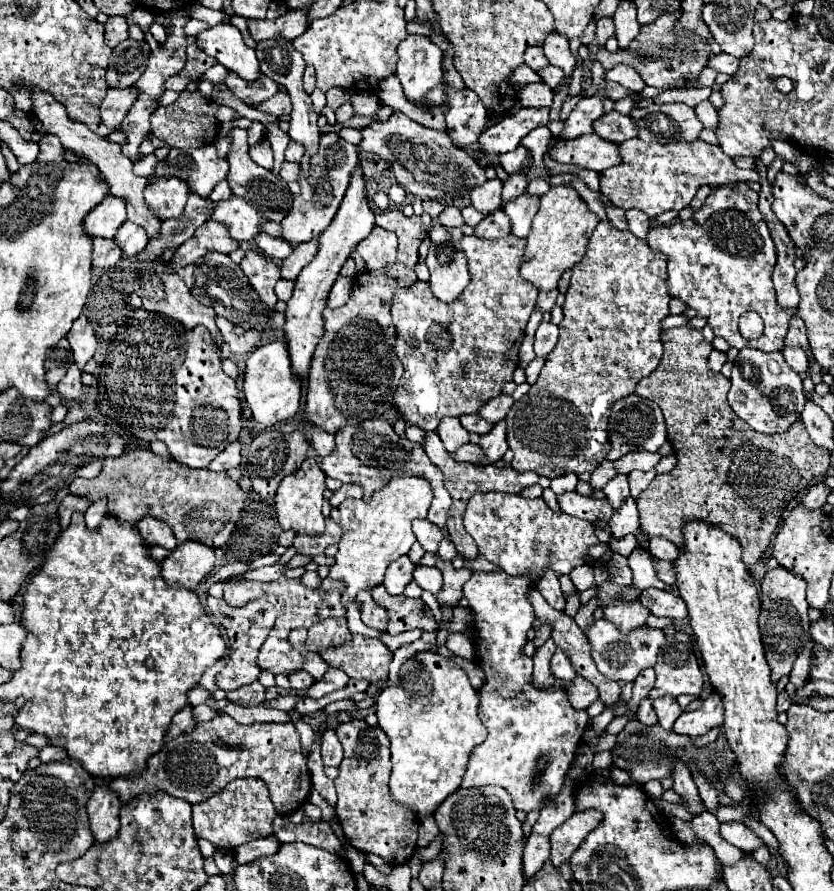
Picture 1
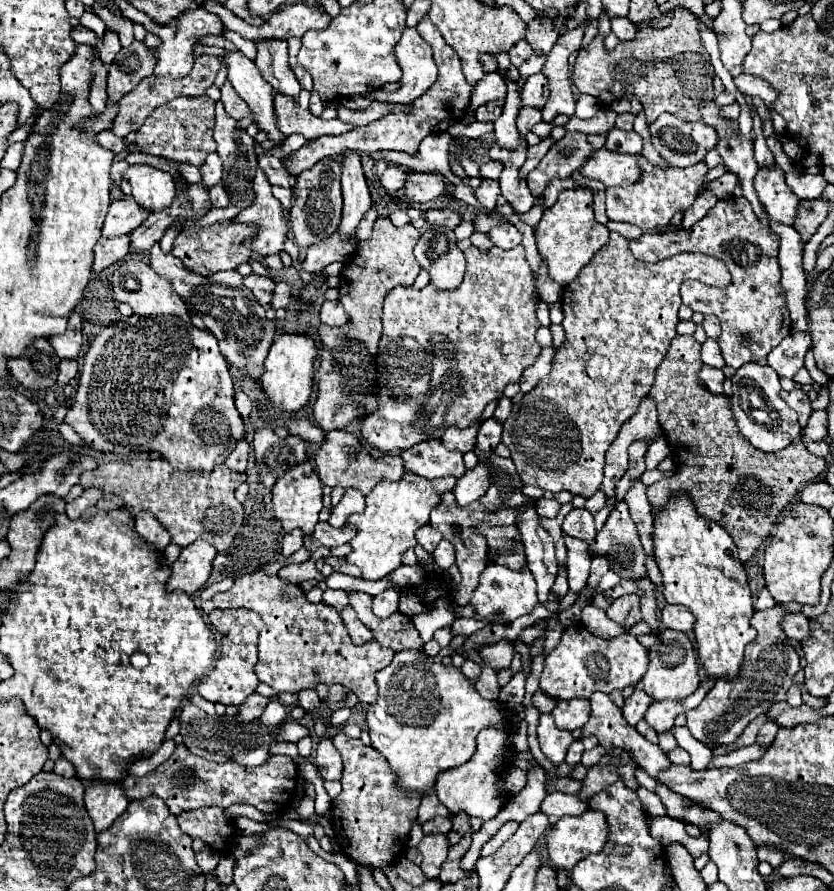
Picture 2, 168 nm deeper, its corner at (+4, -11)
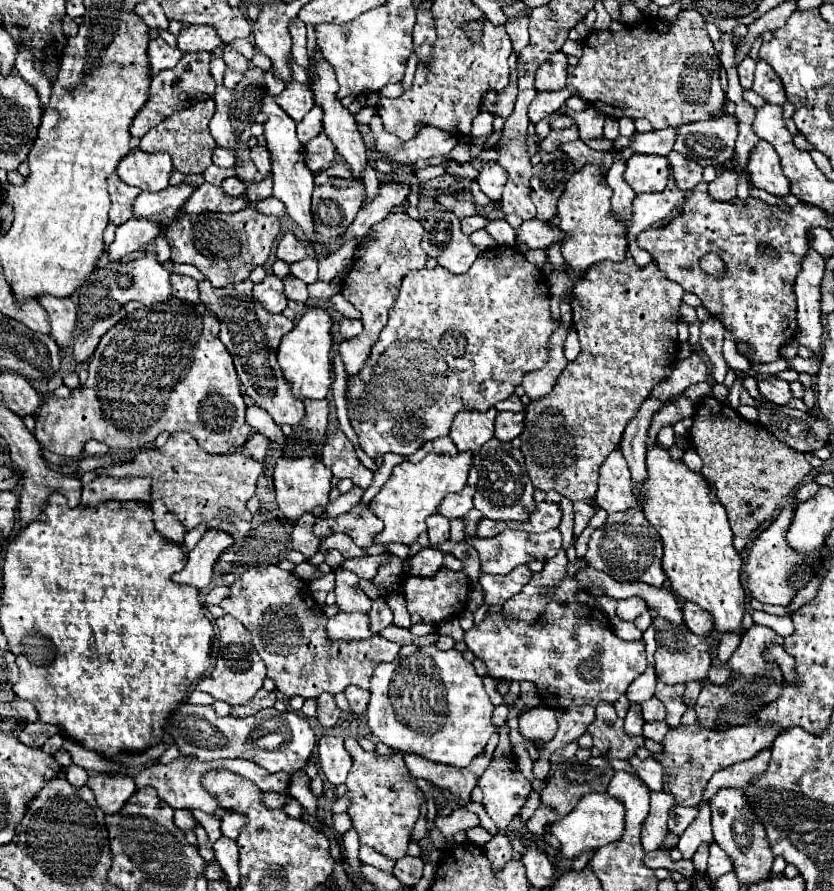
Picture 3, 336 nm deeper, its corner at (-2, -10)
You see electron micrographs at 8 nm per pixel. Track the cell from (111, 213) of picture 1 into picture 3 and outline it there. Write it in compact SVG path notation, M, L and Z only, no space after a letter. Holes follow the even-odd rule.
M180 183L176 187L168 187L160 193L148 193L142 191L134 203L134 215L136 217L154 217L160 223L170 221L180 209L184 209L184 203L188 201L190 193L194 193L194 185Z

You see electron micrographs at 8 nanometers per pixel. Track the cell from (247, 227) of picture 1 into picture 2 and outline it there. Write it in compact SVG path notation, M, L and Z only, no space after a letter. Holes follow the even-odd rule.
M258 168L254 176L254 192L254 204L242 210L238 218L232 218L232 222L258 226L258 234L254 234L254 238L246 238L246 246L250 246L254 252L262 256L278 254L280 250L284 250L288 224L282 218L282 204L274 198L272 186L270 182L266 182L266 174L262 174L262 168Z

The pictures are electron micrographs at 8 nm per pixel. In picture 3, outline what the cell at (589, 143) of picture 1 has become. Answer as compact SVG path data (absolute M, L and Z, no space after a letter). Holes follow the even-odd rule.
M632 155L626 165L624 179L636 193L660 193L666 189L670 165L666 157Z

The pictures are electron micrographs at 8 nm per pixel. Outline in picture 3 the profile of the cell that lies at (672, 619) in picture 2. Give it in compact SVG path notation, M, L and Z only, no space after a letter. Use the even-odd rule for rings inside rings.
M684 603L684 621L686 627L696 635L708 637L714 631L712 615L694 603Z

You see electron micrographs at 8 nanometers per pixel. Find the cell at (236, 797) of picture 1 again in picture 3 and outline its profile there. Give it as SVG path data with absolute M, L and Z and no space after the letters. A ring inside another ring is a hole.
M176 809L174 811L174 823L178 829L182 829L186 833L186 831L192 831L192 827L196 825L196 819L192 817L192 813L188 809Z

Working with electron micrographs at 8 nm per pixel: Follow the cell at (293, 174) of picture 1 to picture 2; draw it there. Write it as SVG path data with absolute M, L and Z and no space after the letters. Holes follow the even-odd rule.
M258 156L258 166L266 172L268 180L272 186L282 186L282 188L292 188L290 184L290 174L286 172L286 168L282 166L280 158L274 156Z

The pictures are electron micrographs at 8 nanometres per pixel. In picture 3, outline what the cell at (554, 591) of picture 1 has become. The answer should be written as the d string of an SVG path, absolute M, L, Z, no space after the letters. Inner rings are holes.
M496 437L486 441L478 453L474 453L474 467L478 469L478 483L474 493L474 507L482 511L486 519L512 519L526 521L534 511L536 503L532 499L534 487L524 467L524 455L510 443L498 441Z

